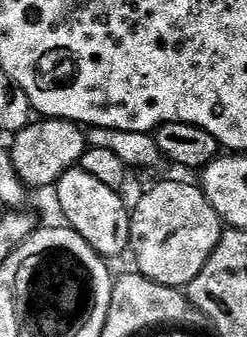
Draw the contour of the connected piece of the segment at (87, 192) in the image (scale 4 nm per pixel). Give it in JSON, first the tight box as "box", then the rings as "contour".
{"box":[53,166,131,258],"contour":[[[81,166],[70,168],[53,186],[53,193],[59,199],[66,227],[73,229],[99,256],[112,258],[131,248],[131,208],[123,201],[123,192],[105,186],[98,178],[93,178]]]}

